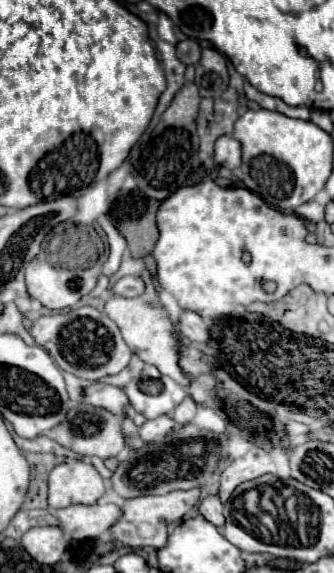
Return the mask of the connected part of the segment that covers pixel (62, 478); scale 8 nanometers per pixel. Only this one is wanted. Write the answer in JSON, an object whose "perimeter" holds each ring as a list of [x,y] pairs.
{"perimeter":[[[84,461],[60,463],[52,469],[48,481],[48,505],[62,509],[74,503],[96,503],[106,491],[106,483],[94,465]]]}

